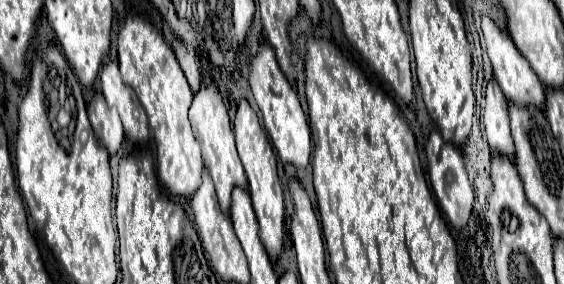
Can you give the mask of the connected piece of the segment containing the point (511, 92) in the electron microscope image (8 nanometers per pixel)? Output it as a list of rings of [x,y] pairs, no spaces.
[[[482,17],[482,33],[484,33],[484,41],[486,41],[486,53],[488,53],[492,67],[494,67],[494,77],[496,77],[500,89],[504,91],[506,99],[514,101],[520,107],[542,105],[544,103],[544,85],[536,77],[536,73],[528,65],[528,61],[522,57],[522,53],[516,49],[510,35],[504,33],[490,17]]]

